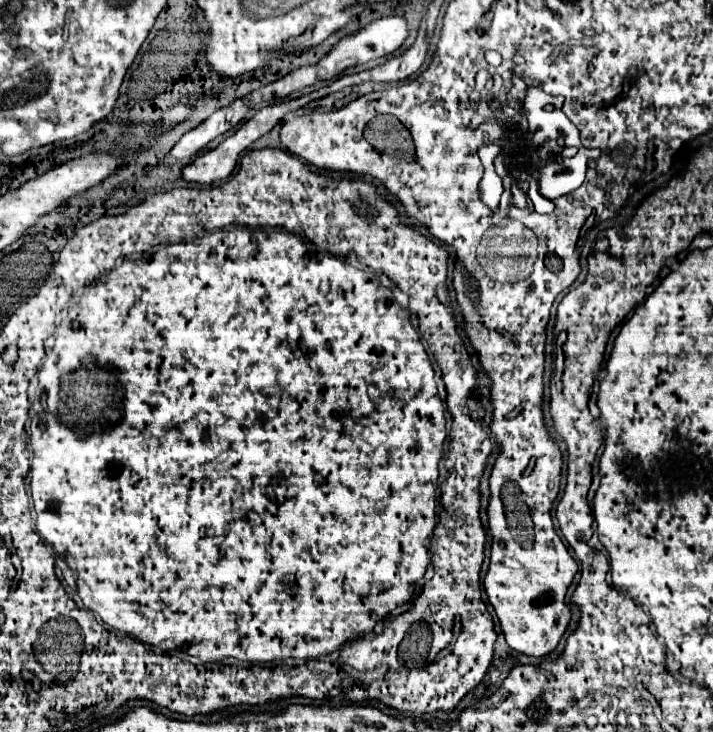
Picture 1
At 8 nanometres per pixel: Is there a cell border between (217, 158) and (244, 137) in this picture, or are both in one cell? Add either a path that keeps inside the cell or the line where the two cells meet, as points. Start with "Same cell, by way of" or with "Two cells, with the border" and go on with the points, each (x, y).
Same cell, by way of (229, 145)

